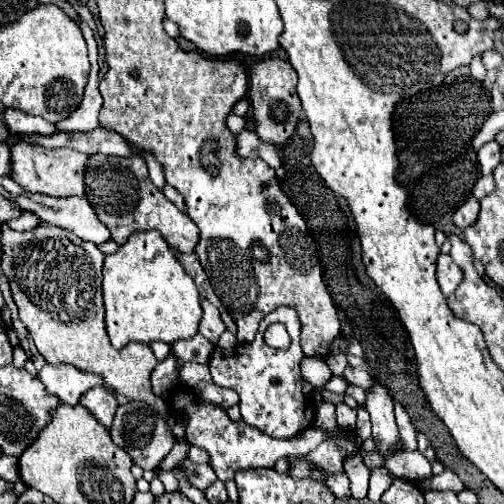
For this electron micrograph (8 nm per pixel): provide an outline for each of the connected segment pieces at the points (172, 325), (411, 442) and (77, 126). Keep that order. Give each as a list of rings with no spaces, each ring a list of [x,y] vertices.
[[[147,230],[135,232],[119,250],[111,256],[105,256],[103,266],[103,300],[105,300],[105,326],[111,344],[119,350],[129,342],[153,342],[161,340],[173,344],[181,338],[191,338],[197,334],[199,318],[201,318],[201,302],[199,292],[193,278],[183,270],[175,252],[169,248],[161,232]]]
[[[395,402],[395,420],[397,420],[397,426],[399,426],[399,434],[401,434],[401,440],[405,444],[407,450],[417,450],[417,434],[415,434],[415,428],[405,412],[405,408],[401,408],[401,404]]]
[[[91,44],[91,72],[89,72],[89,82],[85,88],[85,96],[81,106],[65,120],[57,124],[61,132],[89,132],[99,126],[99,110],[101,110],[101,92],[99,92],[99,66],[97,66],[97,48]]]

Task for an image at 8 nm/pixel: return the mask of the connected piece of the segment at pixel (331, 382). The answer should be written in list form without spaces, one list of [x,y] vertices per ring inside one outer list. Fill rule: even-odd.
[[[331,376],[323,388],[329,390],[329,392],[335,392],[335,394],[345,394],[347,386],[349,386],[349,384],[347,384],[345,378],[341,378],[341,376]]]

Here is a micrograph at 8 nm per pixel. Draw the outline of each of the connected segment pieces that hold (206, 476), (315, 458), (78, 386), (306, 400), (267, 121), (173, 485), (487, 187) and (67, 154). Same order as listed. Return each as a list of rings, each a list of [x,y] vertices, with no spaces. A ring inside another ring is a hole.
[[[185,458],[179,462],[179,468],[189,478],[189,482],[199,490],[207,490],[217,480],[217,476],[209,464],[195,464],[189,458]]]
[[[323,442],[319,448],[315,448],[311,454],[303,456],[305,460],[315,462],[323,472],[341,472],[345,456],[335,448],[333,442]]]
[[[45,364],[39,372],[39,380],[45,384],[49,394],[59,396],[59,400],[69,406],[73,406],[73,404],[77,406],[83,392],[87,392],[93,386],[103,384],[101,376],[81,372],[81,370],[73,368],[71,364],[61,364],[61,366]]]
[[[281,306],[275,308],[273,312],[269,312],[257,330],[257,336],[251,344],[247,344],[249,350],[229,350],[225,352],[223,348],[217,348],[211,354],[209,360],[209,368],[211,368],[211,376],[213,382],[225,388],[231,388],[239,394],[241,402],[241,416],[243,422],[265,432],[271,438],[293,438],[299,432],[303,432],[305,428],[309,428],[315,420],[315,392],[313,388],[303,380],[301,376],[301,360],[303,360],[303,350],[299,344],[299,332],[301,332],[301,322],[297,312],[293,312],[293,308],[289,306]],[[271,322],[281,322],[285,324],[289,336],[291,336],[291,346],[287,350],[277,350],[265,344],[263,340],[263,332]]]
[[[269,58],[255,62],[249,70],[249,98],[253,108],[253,122],[255,122],[255,134],[261,142],[269,142],[275,146],[281,146],[295,130],[299,112],[301,112],[301,100],[295,92],[297,86],[297,72],[287,60]]]
[[[157,470],[157,478],[163,482],[163,486],[165,486],[165,492],[179,492],[179,484],[177,484],[177,478],[175,478],[171,472],[163,472],[163,470]]]
[[[483,176],[483,178],[477,180],[477,184],[475,184],[475,188],[473,188],[473,196],[475,196],[477,200],[481,200],[481,198],[485,198],[487,194],[491,194],[493,190],[495,190],[495,180],[493,180],[493,176]]]
[[[19,142],[11,148],[11,178],[29,192],[47,194],[47,196],[85,196],[85,168],[89,154],[71,150],[71,148],[43,148],[27,142]]]

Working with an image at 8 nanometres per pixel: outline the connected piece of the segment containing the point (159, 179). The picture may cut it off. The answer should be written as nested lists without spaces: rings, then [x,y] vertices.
[[[143,150],[143,158],[145,158],[145,162],[147,162],[147,168],[149,168],[149,174],[151,174],[151,180],[153,180],[153,184],[161,190],[163,188],[163,184],[165,184],[165,178],[163,178],[163,168],[161,168],[161,164],[157,164],[157,160],[155,160],[155,156],[151,154],[151,152],[145,152]]]

